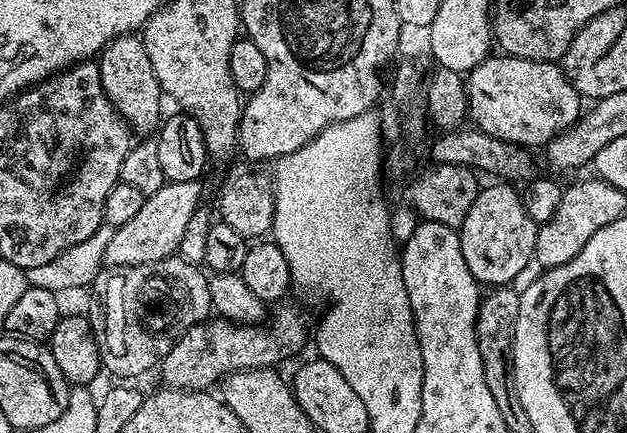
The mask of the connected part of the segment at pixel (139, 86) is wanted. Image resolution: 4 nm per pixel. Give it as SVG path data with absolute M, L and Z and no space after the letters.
M134 34L118 36L102 49L96 63L100 70L100 82L112 106L116 106L118 113L124 117L135 133L153 133L164 116L164 111L162 112L164 93L160 82L156 82L152 61L148 58L148 50L142 39Z

